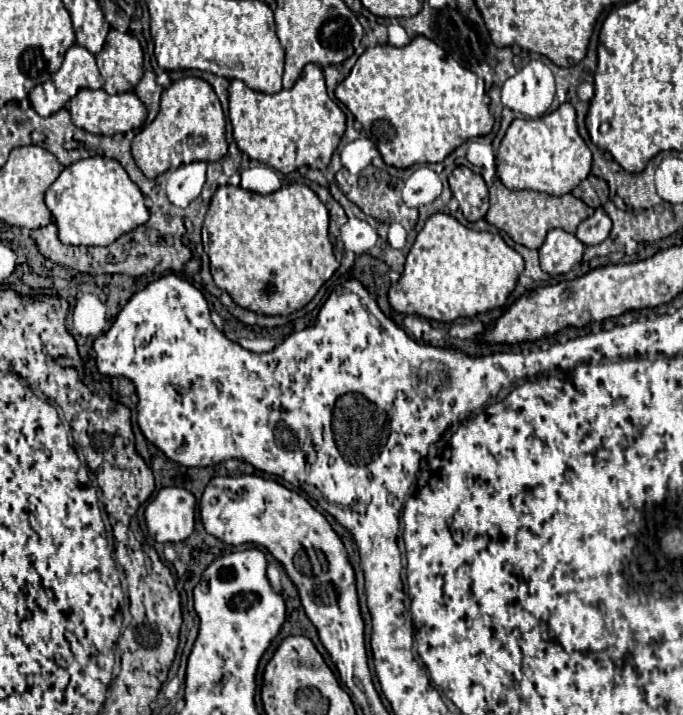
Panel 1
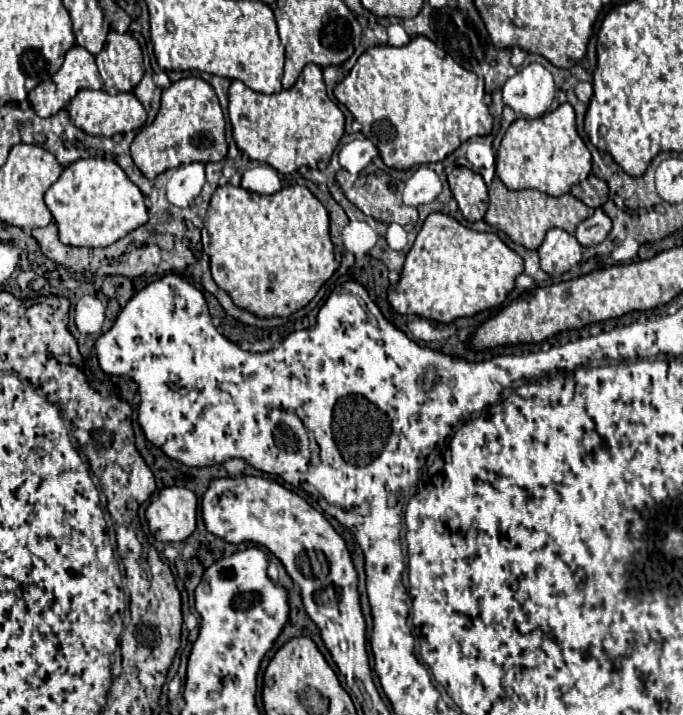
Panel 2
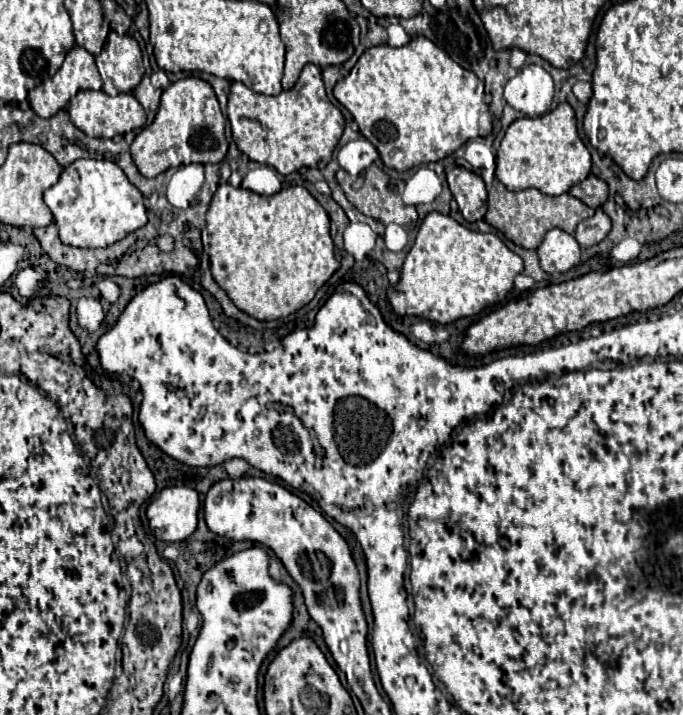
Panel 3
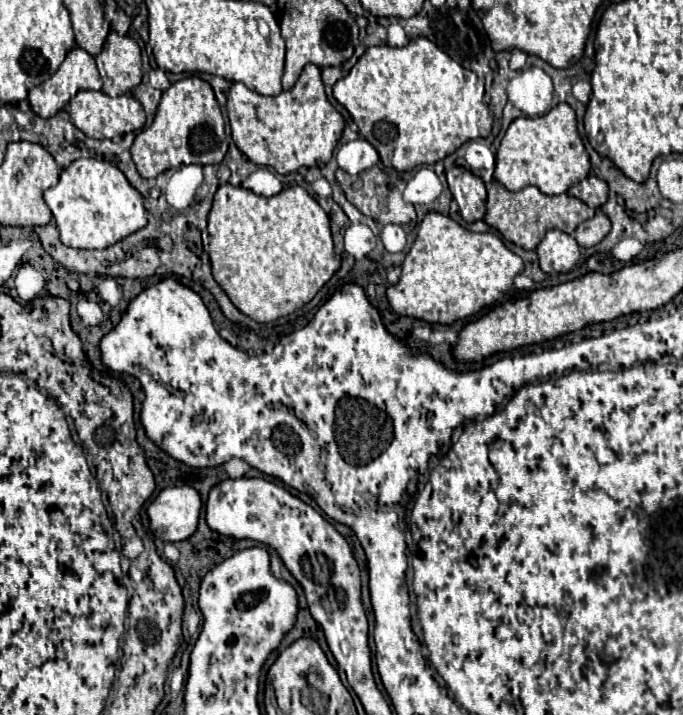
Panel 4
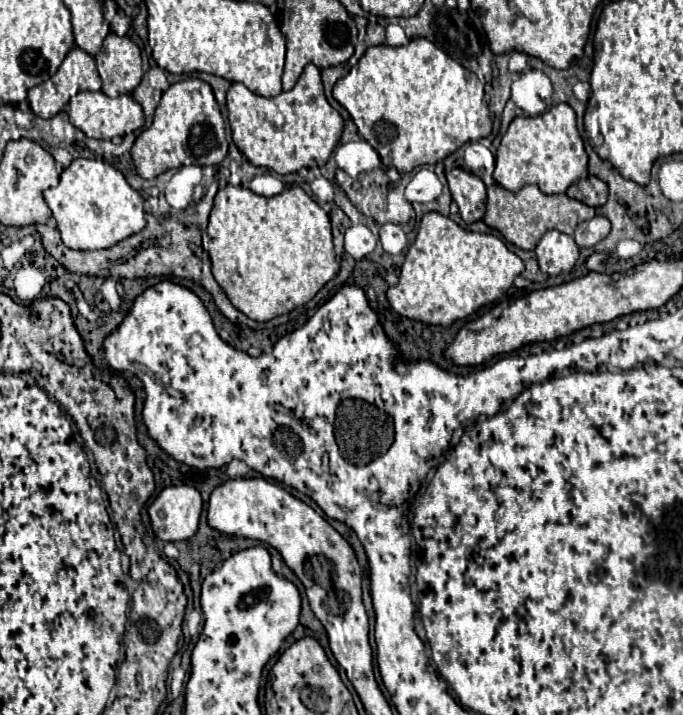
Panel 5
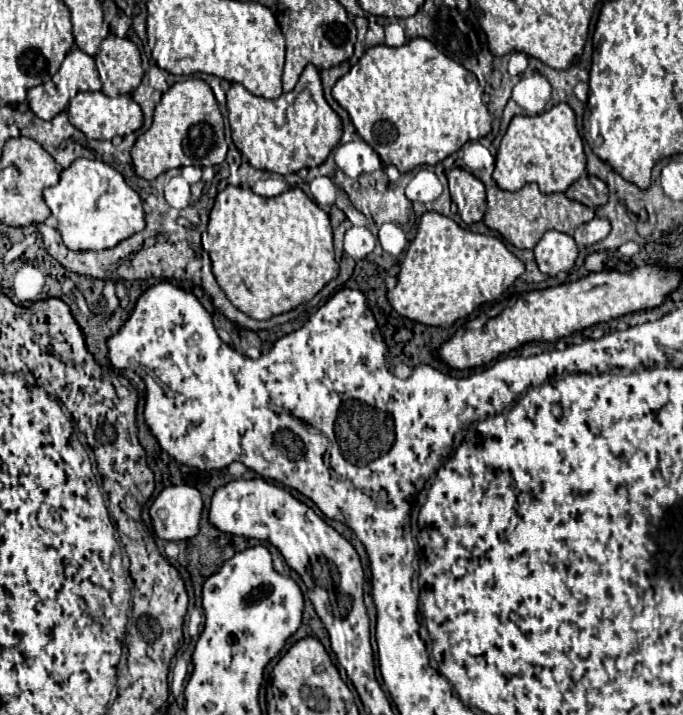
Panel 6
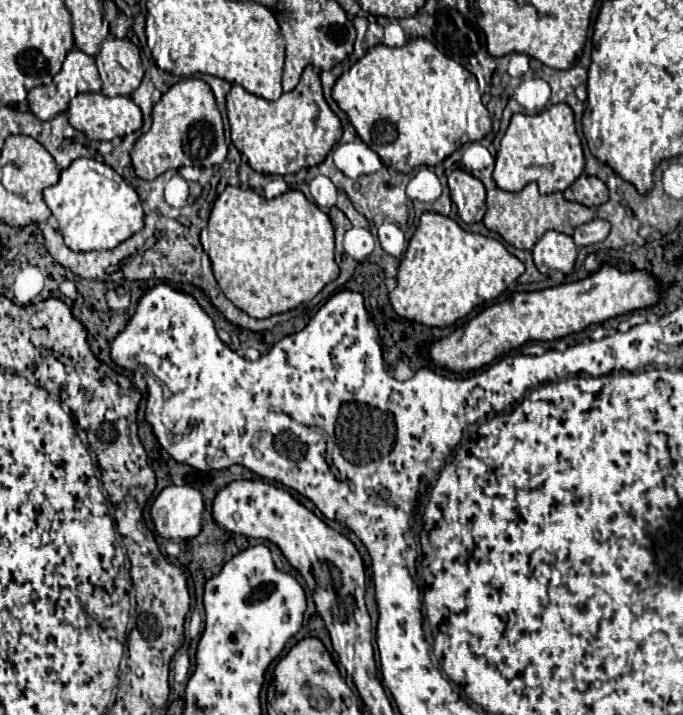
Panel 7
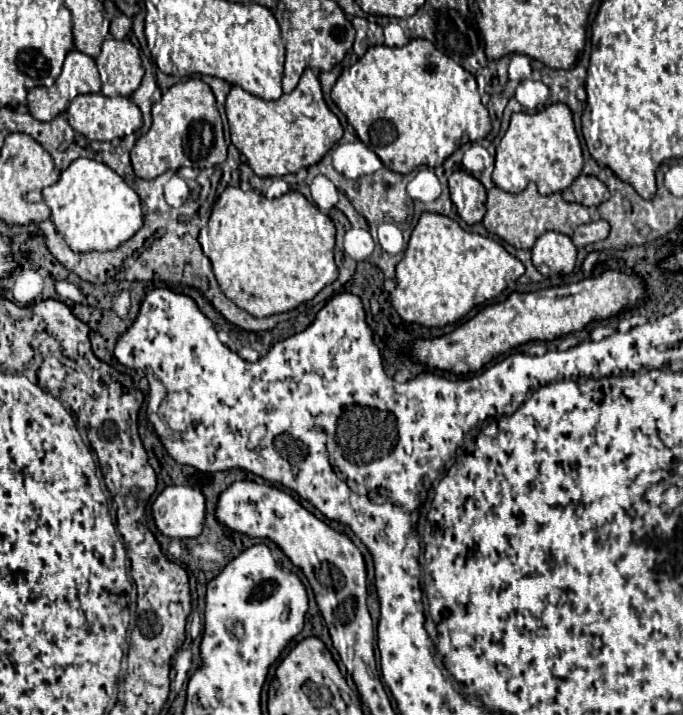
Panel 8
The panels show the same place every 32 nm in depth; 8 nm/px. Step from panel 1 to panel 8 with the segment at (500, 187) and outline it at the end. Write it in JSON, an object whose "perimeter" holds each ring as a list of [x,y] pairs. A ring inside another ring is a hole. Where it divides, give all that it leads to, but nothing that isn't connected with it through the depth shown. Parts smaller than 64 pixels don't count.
{"perimeter":[[[530,184],[520,194],[510,194],[510,192],[504,192],[504,190],[494,186],[492,190],[488,190],[486,208],[488,210],[486,210],[486,216],[482,220],[484,228],[490,234],[500,236],[504,242],[508,242],[514,248],[532,248],[536,238],[540,234],[544,234],[546,230],[554,230],[554,232],[562,232],[562,234],[570,236],[576,226],[590,222],[590,214],[588,214],[586,206],[564,202],[560,194],[540,196],[534,184]]]}

